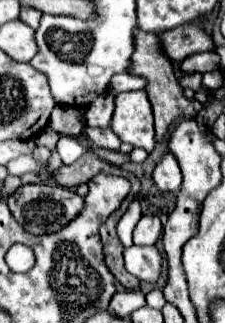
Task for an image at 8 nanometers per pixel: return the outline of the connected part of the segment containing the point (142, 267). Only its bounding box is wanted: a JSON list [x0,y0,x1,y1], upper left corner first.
[124,247,162,281]

